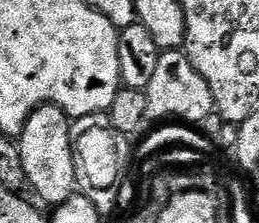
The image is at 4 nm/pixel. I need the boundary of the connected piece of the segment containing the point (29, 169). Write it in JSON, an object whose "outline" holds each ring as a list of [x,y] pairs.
{"outline":[[[41,105],[28,117],[27,124],[17,138],[21,164],[25,170],[27,184],[50,206],[58,206],[74,197],[77,173],[74,170],[73,149],[70,144],[72,126],[65,110],[57,105]]]}

